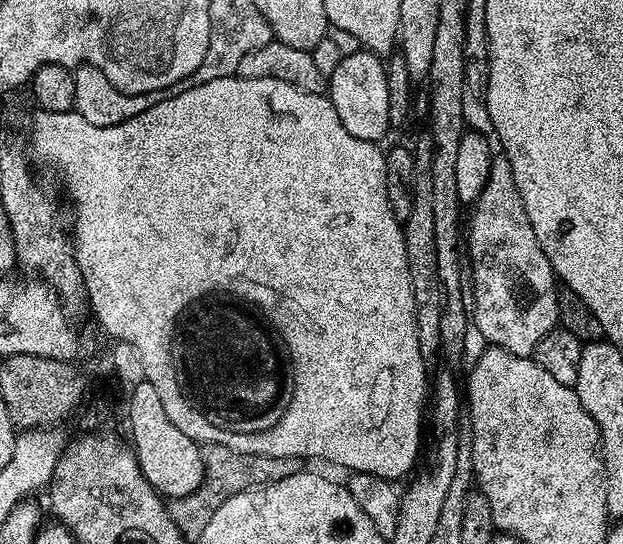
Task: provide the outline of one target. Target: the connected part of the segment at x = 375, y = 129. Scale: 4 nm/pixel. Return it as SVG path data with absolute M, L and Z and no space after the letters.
M361 49L349 55L334 69L332 75L326 79L326 94L331 99L334 109L338 109L338 118L341 119L342 125L354 137L362 137L362 141L376 143L384 134L389 134L389 90L386 89L386 69L384 68L385 60L381 56L367 49Z

